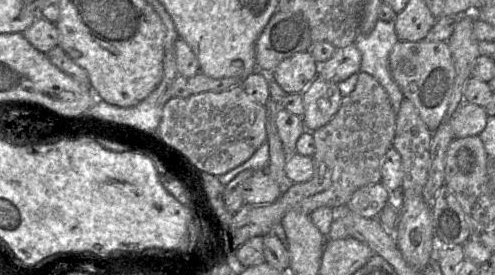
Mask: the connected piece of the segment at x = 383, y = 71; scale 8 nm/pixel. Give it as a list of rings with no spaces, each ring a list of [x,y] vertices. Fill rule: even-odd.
[[[378,20],[371,33],[358,33],[353,42],[362,56],[360,71],[372,75],[382,85],[395,114],[405,98],[389,69],[389,55],[398,41],[395,21]]]

